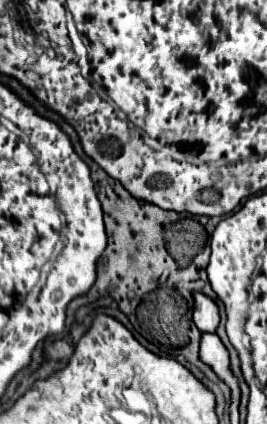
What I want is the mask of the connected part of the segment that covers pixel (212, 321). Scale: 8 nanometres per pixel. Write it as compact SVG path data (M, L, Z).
M193 293L193 321L203 333L215 333L219 325L219 309L213 299L209 299L203 293Z

